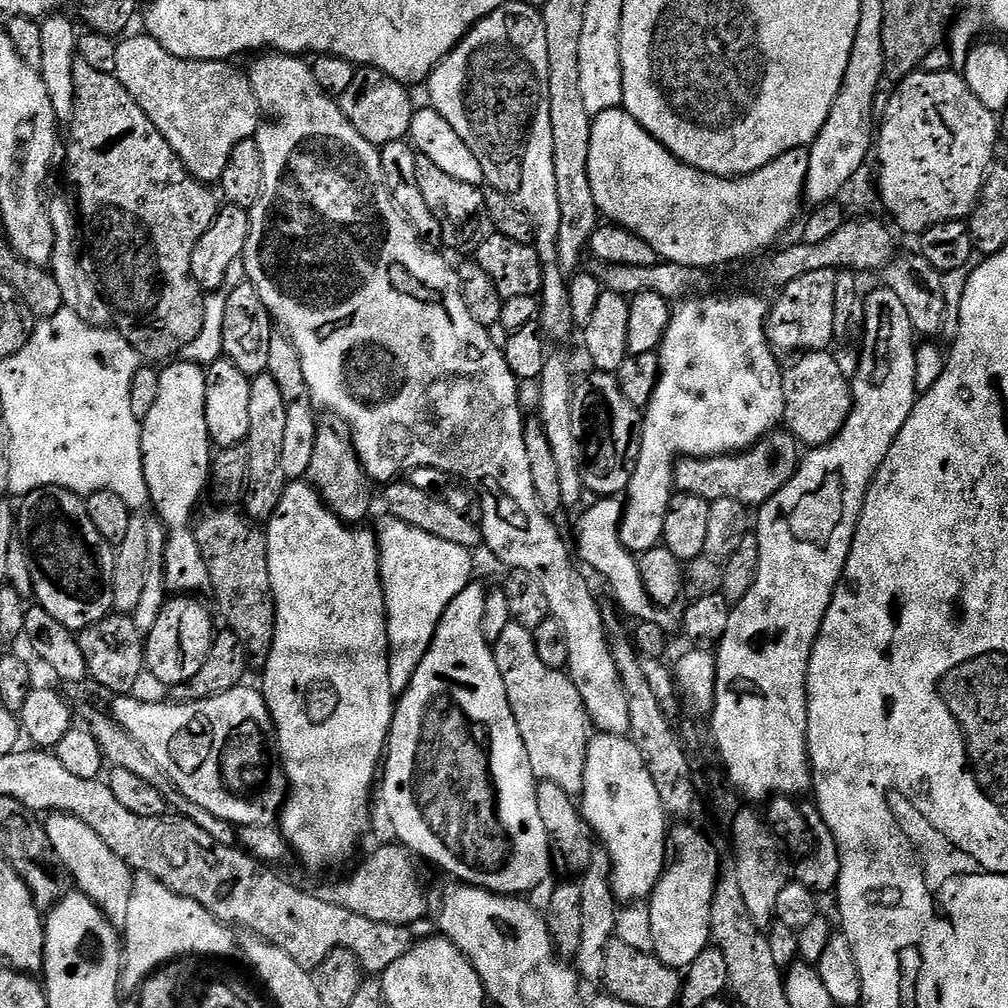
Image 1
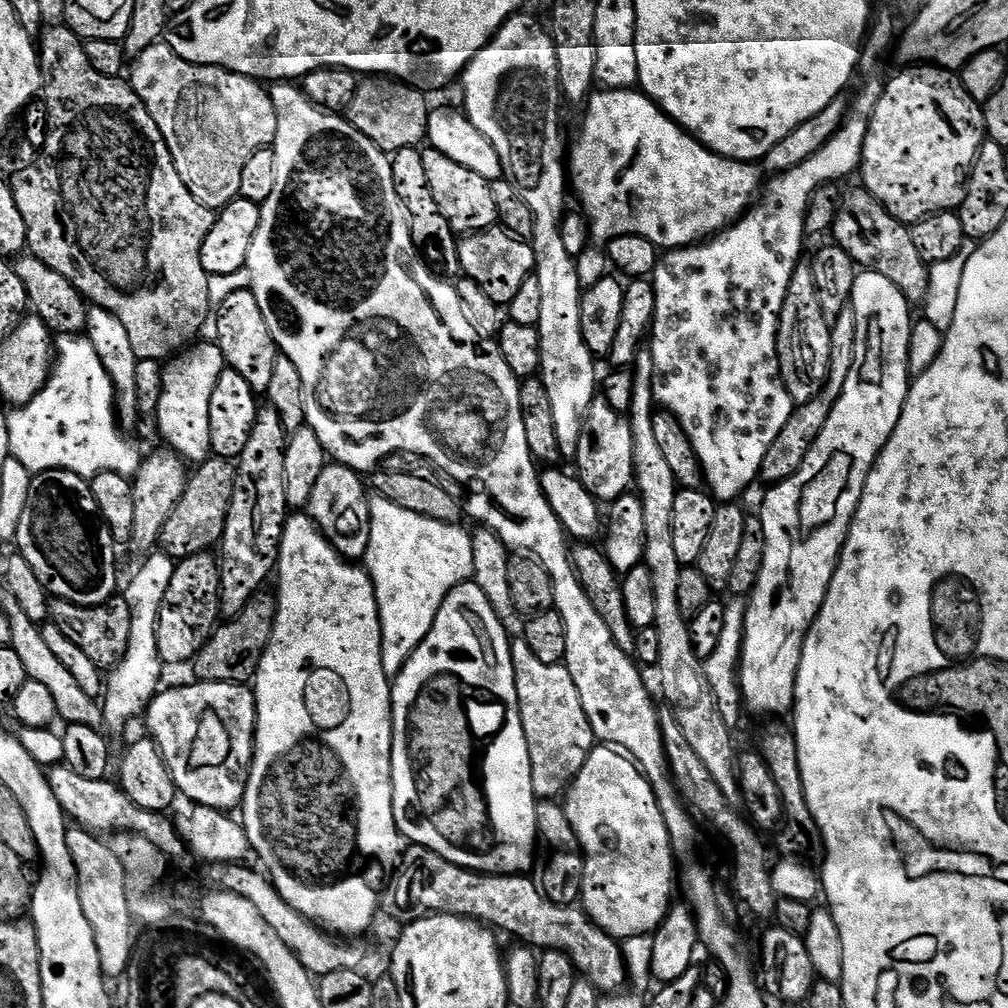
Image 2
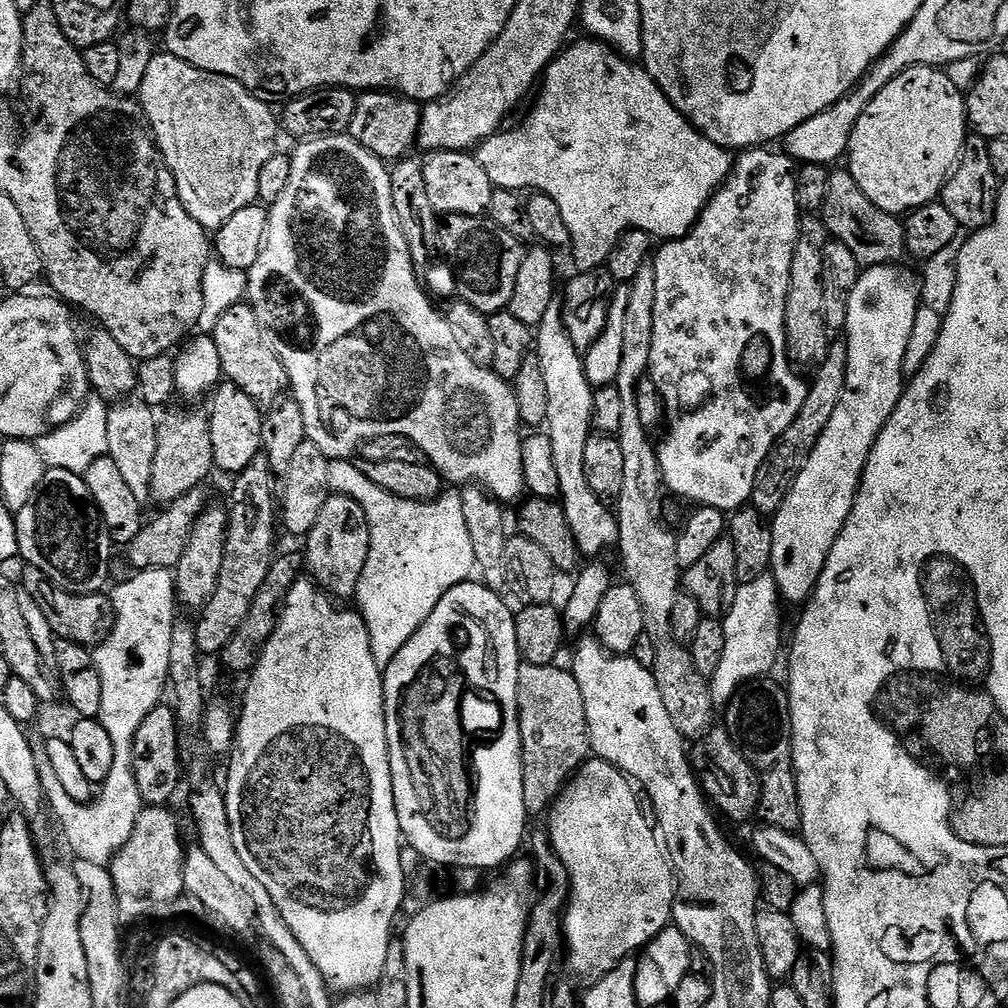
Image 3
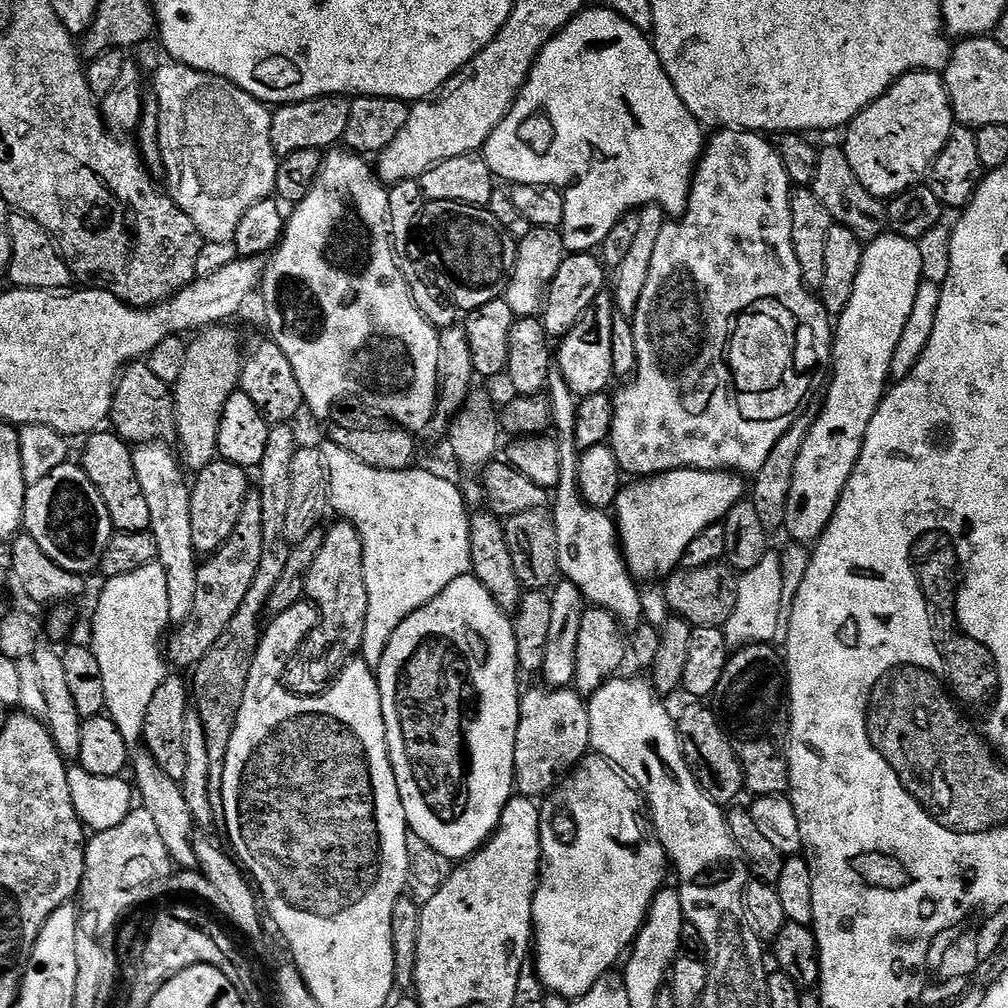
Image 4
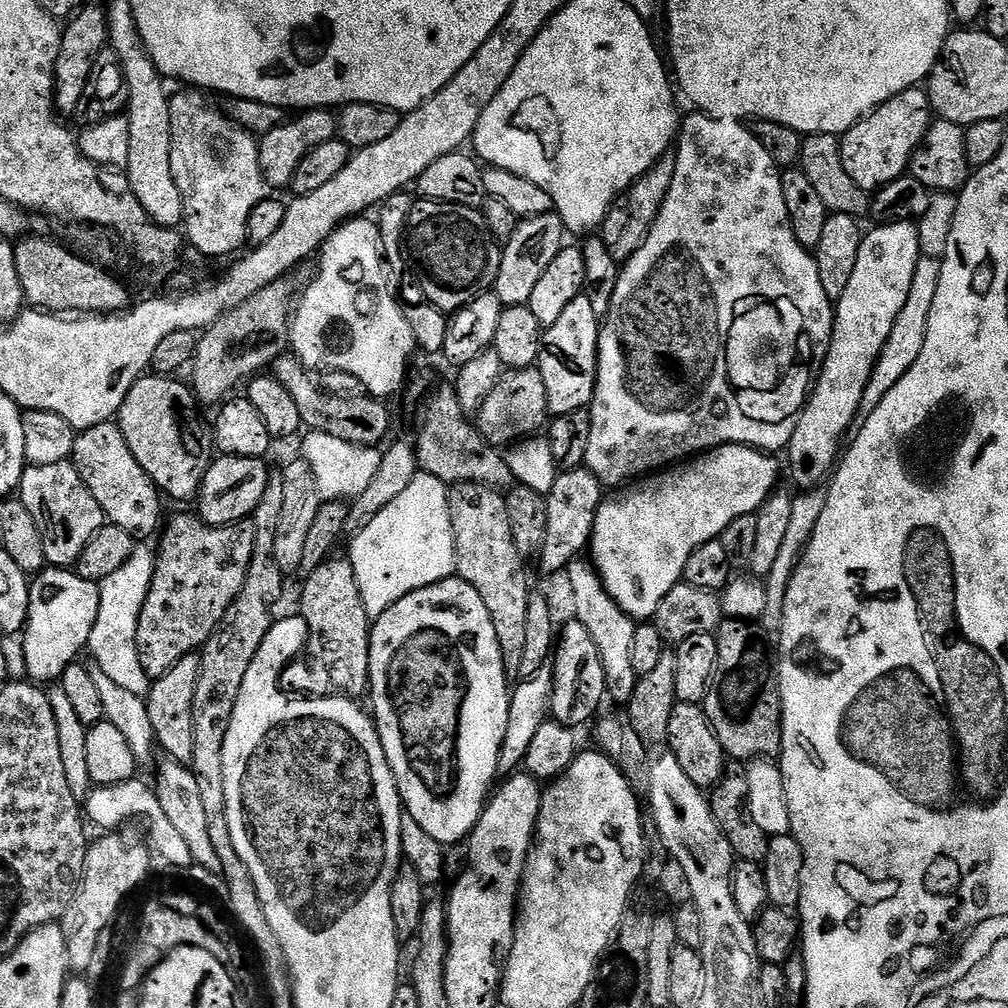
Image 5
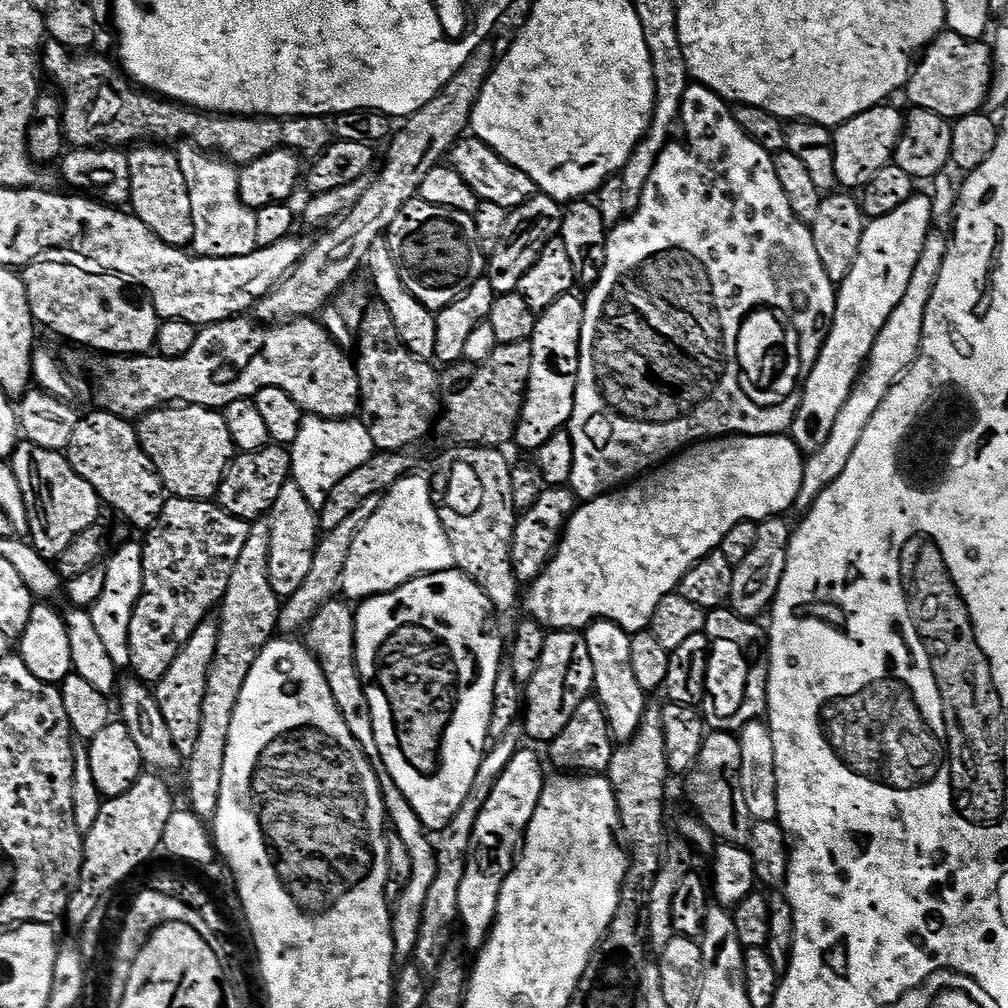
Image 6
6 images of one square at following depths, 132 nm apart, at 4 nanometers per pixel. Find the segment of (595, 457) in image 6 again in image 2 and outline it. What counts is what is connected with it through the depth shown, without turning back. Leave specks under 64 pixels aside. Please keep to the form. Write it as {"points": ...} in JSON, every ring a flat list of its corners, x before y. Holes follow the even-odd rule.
{"points":[[891,7,884,8,873,15,867,33,864,37,864,43,860,49,860,63,858,65,859,75,865,76,865,80,861,82,860,89,856,92,856,97,851,97,848,106,848,116,844,120,844,126,840,128,826,142,826,146,822,146,822,150,818,150,810,158,806,158,806,162,802,162,798,166,789,168,786,172,773,175,773,180,769,182,768,189,759,197,760,205,756,209,745,211,744,215,739,217,731,226,723,229,719,234,711,237,707,242,697,242,687,248,678,248,668,250,659,257,658,263,654,269,654,287,656,289,656,316,652,319,650,329,650,345,652,353,652,361,656,367,654,373,654,392,660,400,665,404,667,411,679,420,683,426,685,434,690,438,692,449,696,452,696,457,700,460,703,479,706,481,707,487,710,489,711,495,720,502,736,502,741,498,740,495,751,486,752,483,757,483,760,475,760,467,762,466,762,458,766,458,766,450,770,450,770,446,774,442,774,438,778,438,778,434,782,430,782,426,786,426,786,422,792,416,794,401,786,390,784,379,780,377,780,360,776,357,776,329,780,322,780,311,784,305,784,299,788,293,790,286,790,278,794,274,796,265,801,263,800,247,804,244,804,236,806,237,806,229,804,226,804,218,808,211,808,199,812,193,820,187,821,184,831,184,840,182,843,176,848,176,851,172,855,173,860,167,860,160,864,157,864,143,866,142,866,134,870,130,870,122,874,114,874,106,878,106,878,98,882,98,884,93,885,77,876,76,876,71,880,68,880,63,884,60,884,55,888,52,888,47,893,47,894,41,898,36,898,28,896,32,896,20,892,17,893,9]]}

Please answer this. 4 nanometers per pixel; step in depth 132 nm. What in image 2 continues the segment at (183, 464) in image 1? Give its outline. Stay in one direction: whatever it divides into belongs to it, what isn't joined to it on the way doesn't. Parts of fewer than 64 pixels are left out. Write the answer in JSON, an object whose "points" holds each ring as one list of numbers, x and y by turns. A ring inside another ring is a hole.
{"points":[[196,342,173,355,163,365,162,402,154,423,160,427,160,436,167,447,185,462,203,462,209,459,210,446,210,394,225,370,224,355,215,342]]}

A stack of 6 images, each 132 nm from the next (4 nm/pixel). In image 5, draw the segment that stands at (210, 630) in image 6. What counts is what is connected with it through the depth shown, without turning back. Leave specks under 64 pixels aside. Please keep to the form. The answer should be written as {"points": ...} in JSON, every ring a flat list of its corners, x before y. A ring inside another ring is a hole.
{"points":[[193,654,174,662,162,678,151,681,146,697,150,710,150,726,154,726,156,743,159,751,169,760,180,764,191,765,194,758,194,690,198,690,198,674,200,673,200,657]]}

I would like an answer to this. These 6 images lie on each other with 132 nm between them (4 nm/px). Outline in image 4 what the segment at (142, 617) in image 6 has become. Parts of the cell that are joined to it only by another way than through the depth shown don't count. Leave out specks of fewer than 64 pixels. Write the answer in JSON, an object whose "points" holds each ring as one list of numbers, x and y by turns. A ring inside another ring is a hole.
{"points":[[249,491,246,502,242,506,242,518,238,518,238,526,234,526,234,534,217,552,211,553,208,560,197,567,198,592,192,616,179,625,171,633,166,644,166,660,176,668,195,669,197,664,206,658,210,646,222,638,226,626,230,626,230,618,238,614,238,606,242,606,242,598,246,598,246,590,250,590,250,582,254,582,254,574,258,574,258,561,262,559,262,498,259,491]]}

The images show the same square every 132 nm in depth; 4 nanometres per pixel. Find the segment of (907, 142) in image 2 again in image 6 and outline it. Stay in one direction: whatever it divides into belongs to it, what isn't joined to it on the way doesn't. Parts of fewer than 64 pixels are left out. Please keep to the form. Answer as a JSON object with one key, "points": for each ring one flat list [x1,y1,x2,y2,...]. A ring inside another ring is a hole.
{"points":[[888,102,879,104,877,108,866,110,835,129,832,137,834,174,836,183,841,189,862,190,870,182,870,178,874,178,874,174,878,174,878,170,893,163,898,138,904,129,905,113,891,108,892,106]]}

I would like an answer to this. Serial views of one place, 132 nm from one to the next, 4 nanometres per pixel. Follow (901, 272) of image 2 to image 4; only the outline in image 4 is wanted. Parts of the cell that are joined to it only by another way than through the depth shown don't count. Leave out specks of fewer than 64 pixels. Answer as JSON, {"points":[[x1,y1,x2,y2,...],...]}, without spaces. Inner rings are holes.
{"points":[[821,147,819,153,818,174,814,174,814,182,810,187,814,194,818,194,818,198,822,198,822,206,826,206,833,221,850,230,850,234,854,234,862,242,871,242,885,235,888,228,885,201,879,196,870,194,870,190,866,190,866,186,858,182,854,170,850,170,850,162,843,147]]}

